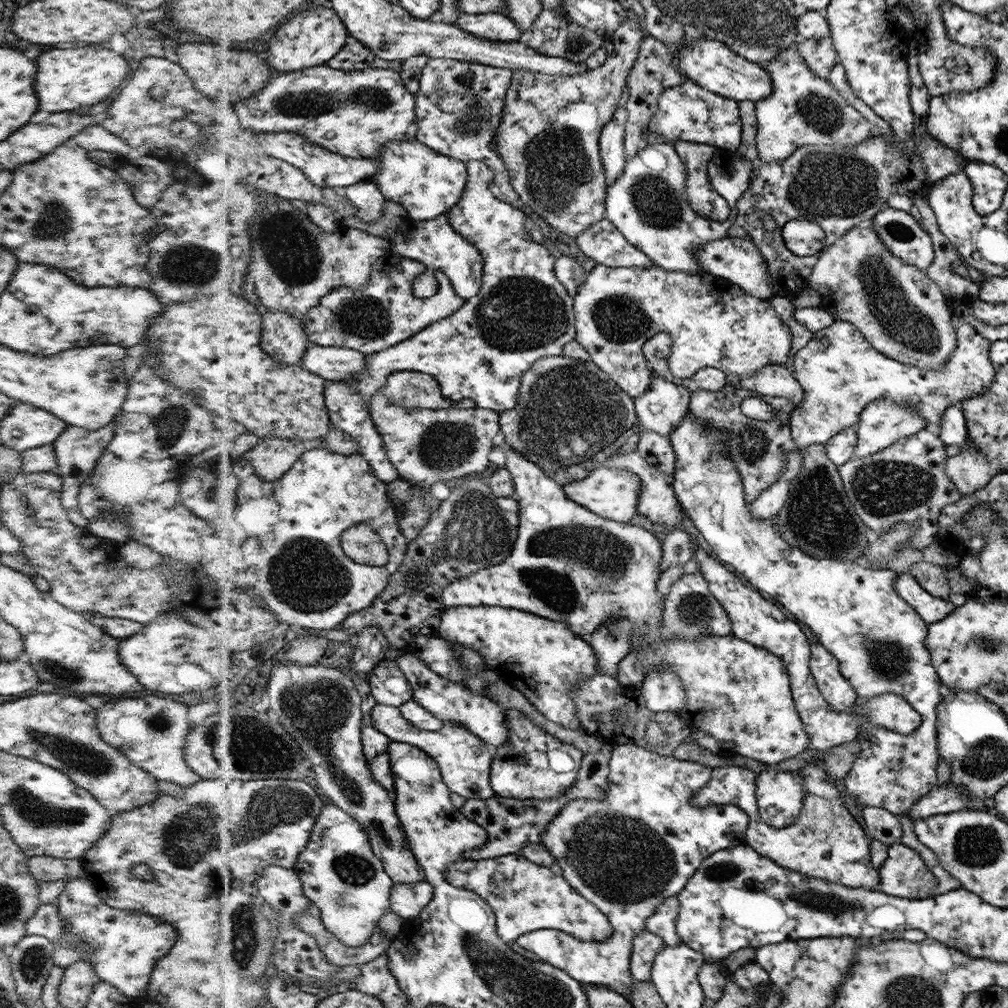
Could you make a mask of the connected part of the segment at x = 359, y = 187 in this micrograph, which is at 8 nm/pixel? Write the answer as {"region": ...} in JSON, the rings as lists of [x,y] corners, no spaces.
{"region":[[[364,181],[354,186],[348,186],[343,191],[361,208],[358,215],[366,223],[375,223],[382,220],[384,210],[386,210],[387,198],[374,181]]]}

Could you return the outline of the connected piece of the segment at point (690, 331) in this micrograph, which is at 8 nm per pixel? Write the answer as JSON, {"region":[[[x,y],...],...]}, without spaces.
{"region":[[[597,264],[595,268],[592,268],[588,272],[585,281],[581,287],[578,287],[575,298],[575,310],[577,328],[579,334],[575,340],[586,349],[589,354],[589,360],[603,369],[604,372],[616,381],[616,384],[620,385],[630,396],[637,397],[642,394],[646,394],[646,391],[650,390],[653,372],[650,368],[650,363],[643,355],[643,344],[654,335],[658,335],[660,332],[670,332],[673,337],[674,346],[671,347],[672,355],[670,356],[670,368],[671,372],[675,374],[679,379],[689,379],[694,376],[698,370],[706,367],[713,367],[722,370],[725,374],[734,374],[734,376],[756,376],[758,372],[763,371],[767,366],[784,366],[790,354],[790,346],[792,335],[790,333],[790,327],[787,323],[784,323],[782,319],[771,308],[771,304],[766,299],[760,299],[759,297],[751,296],[750,293],[746,293],[739,285],[734,284],[732,281],[724,278],[712,275],[690,276],[686,272],[668,272],[655,265],[654,268],[609,268],[607,265]]]}

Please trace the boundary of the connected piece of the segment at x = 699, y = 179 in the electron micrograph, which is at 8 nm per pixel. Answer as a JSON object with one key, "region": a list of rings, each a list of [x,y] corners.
{"region":[[[690,141],[670,142],[675,145],[676,152],[684,162],[687,192],[691,209],[700,216],[708,216],[712,221],[724,221],[731,212],[725,198],[717,194],[708,180],[708,166],[718,153],[718,148],[709,144]]]}

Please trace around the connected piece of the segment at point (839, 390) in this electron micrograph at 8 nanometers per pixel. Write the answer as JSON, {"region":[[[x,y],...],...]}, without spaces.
{"region":[[[835,319],[794,355],[793,373],[804,389],[803,403],[794,407],[791,435],[798,448],[825,445],[844,429],[858,424],[862,412],[876,399],[892,399],[912,407],[927,424],[940,424],[942,412],[964,399],[982,395],[996,378],[990,357],[992,341],[966,320],[953,320],[959,346],[940,370],[904,365],[876,349],[851,322]]]}

